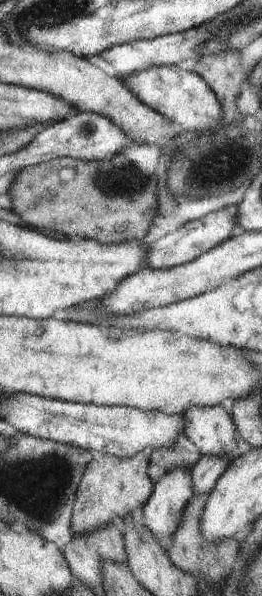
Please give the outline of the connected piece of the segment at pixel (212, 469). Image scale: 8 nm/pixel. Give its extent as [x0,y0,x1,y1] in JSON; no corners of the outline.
[189,456,229,496]

